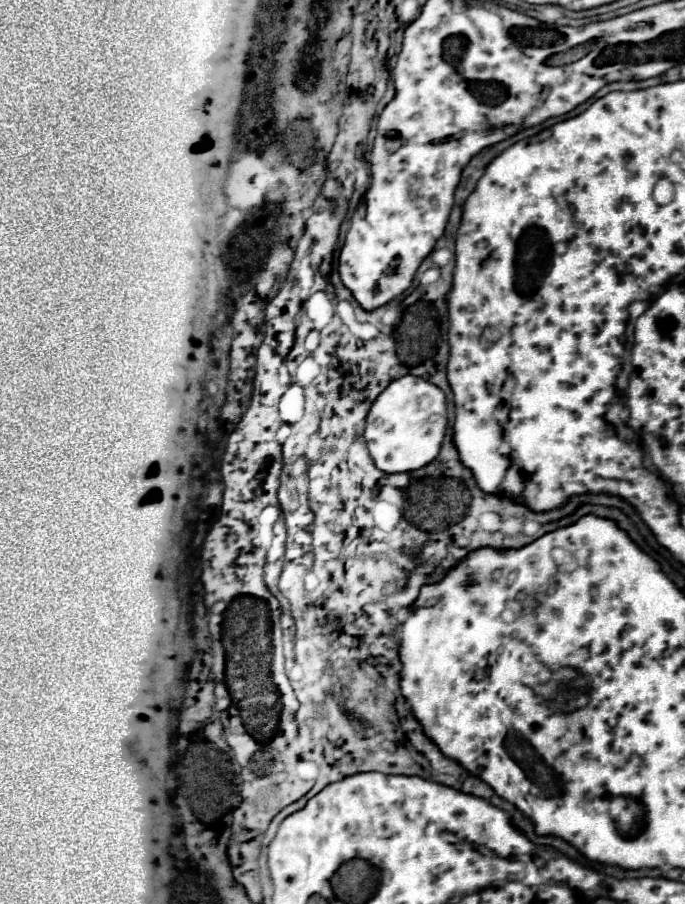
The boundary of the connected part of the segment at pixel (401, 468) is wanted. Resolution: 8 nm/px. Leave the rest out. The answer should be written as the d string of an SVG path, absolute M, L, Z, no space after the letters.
M406 375L392 381L372 403L366 417L364 441L368 445L370 457L374 459L374 465L380 471L388 475L408 473L424 467L438 455L446 423L444 393L420 377Z

